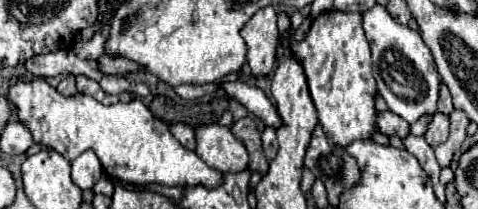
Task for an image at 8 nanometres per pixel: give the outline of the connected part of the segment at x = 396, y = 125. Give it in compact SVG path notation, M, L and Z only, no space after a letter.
M382 111L382 113L378 113L376 127L378 127L384 135L398 135L400 139L404 139L404 137L408 135L408 129L410 129L410 125L408 125L402 117L394 115L392 111Z

